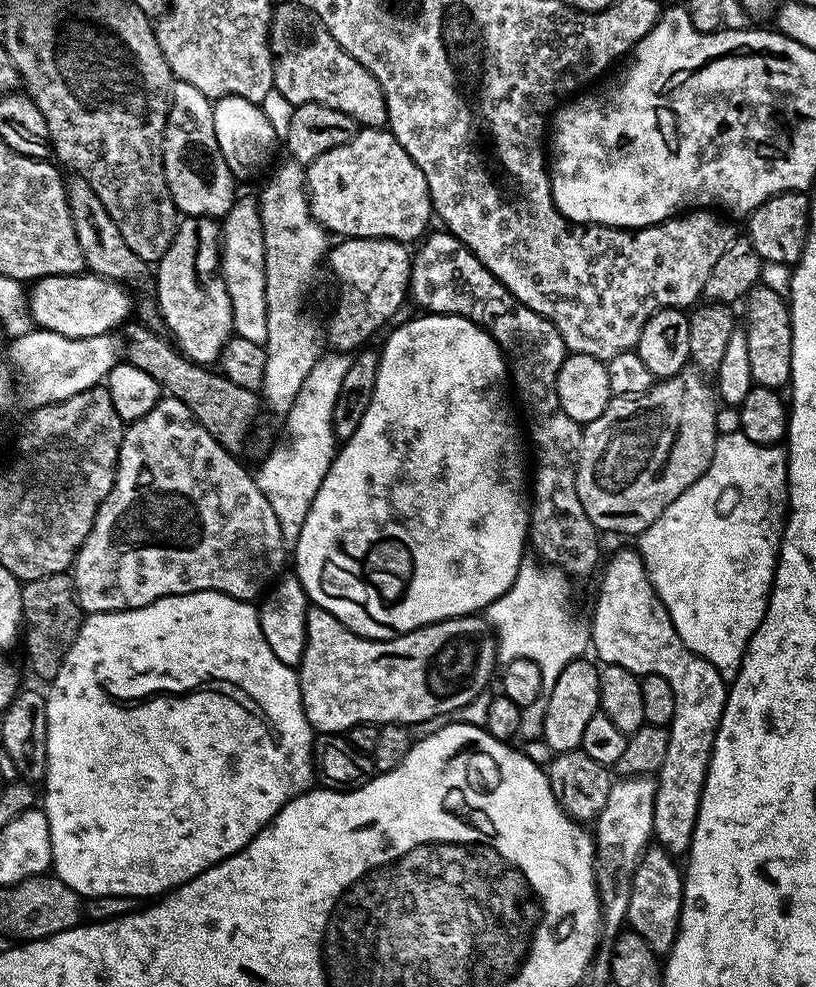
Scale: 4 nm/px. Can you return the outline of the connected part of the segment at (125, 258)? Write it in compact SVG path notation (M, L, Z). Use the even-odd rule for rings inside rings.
M75 174L69 175L64 181L64 191L68 193L68 205L72 211L74 230L78 238L78 246L84 255L87 271L103 276L105 280L123 282L125 285L151 285L154 276L150 271L149 261L138 258L138 254L134 254L134 250L126 246L126 238L122 238L118 226L114 226L114 218L110 218L110 214L102 206L98 194L94 194L90 182Z

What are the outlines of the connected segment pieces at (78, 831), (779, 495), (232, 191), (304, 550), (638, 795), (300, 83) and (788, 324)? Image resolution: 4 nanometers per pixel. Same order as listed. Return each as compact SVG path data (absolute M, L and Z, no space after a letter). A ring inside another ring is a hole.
M187 592L187 593L186 593L186 595L184 595L184 596L167 596L167 597L166 597L166 598L162 598L162 599L161 599L161 600L156 600L156 601L155 601L155 602L154 602L154 603L152 603L152 604L151 604L151 605L150 605L150 606L142 606L142 607L141 607L141 608L131 608L131 609L130 609L130 610L126 610L126 611L125 611L125 612L93 612L93 613L91 613L91 614L88 614L88 615L85 615L85 616L84 616L84 617L83 617L83 620L82 620L82 623L81 623L81 625L80 625L80 629L79 629L79 630L78 630L78 634L77 634L77 635L76 635L76 637L75 637L75 638L74 638L74 642L73 642L73 643L72 643L72 645L71 645L71 646L70 646L70 650L69 650L69 651L68 651L68 653L67 653L67 654L66 654L66 658L65 658L65 659L64 659L64 661L63 661L63 662L62 662L62 670L58 670L58 674L57 674L57 675L56 675L56 677L54 677L54 678L53 678L53 679L52 679L52 681L51 681L51 682L50 682L50 683L49 683L49 684L48 684L48 685L47 685L47 688L46 688L46 695L47 695L47 698L48 698L48 701L47 701L47 702L46 702L46 722L47 722L47 723L48 723L48 729L47 729L47 730L46 730L46 754L47 754L47 755L48 755L48 769L47 769L47 770L46 770L46 774L45 774L45 775L44 775L44 778L43 778L43 781L42 781L42 787L44 787L44 792L43 792L43 788L42 788L42 810L43 810L43 811L44 811L44 813L45 813L45 814L46 814L46 818L47 818L47 819L48 819L48 825L49 825L49 826L50 826L50 846L51 846L51 847L52 847L52 866L51 866L51 871L52 871L52 872L53 872L53 873L54 873L54 874L55 874L55 876L57 876L57 877L58 877L58 879L60 879L60 880L61 880L61 881L62 881L62 882L66 882L66 886L70 886L70 890L74 890L74 891L75 891L75 892L77 892L77 893L78 893L78 895L80 895L80 897L81 897L81 898L91 898L91 897L94 897L94 896L130 896L130 897L133 897L133 898L139 898L139 896L152 896L152 897L148 897L148 898L156 898L156 897L159 897L159 896L160 896L160 895L161 895L161 894L167 894L167 893L169 893L169 892L171 892L171 891L172 891L172 889L173 889L173 888L177 888L177 886L178 886L178 885L179 885L179 884L184 884L184 883L185 883L185 882L186 882L186 881L187 881L187 880L193 880L193 879L194 879L194 878L195 878L195 876L197 876L197 875L198 875L198 874L202 874L202 873L203 873L203 872L205 872L205 871L206 871L206 870L207 870L207 869L208 869L208 868L212 868L212 867L213 867L213 866L214 866L214 865L216 865L216 864L217 864L217 863L218 863L218 862L222 862L222 861L223 861L223 860L225 860L225 859L226 859L226 858L230 858L230 857L231 857L231 856L233 856L233 855L234 855L234 853L235 853L235 852L240 852L240 851L242 851L242 849L244 849L244 847L245 847L245 846L247 846L247 845L248 845L248 843L249 843L249 842L251 842L251 840L252 840L252 839L253 839L253 838L254 838L254 837L255 837L255 836L257 836L257 834L259 834L259 833L260 833L260 832L261 832L261 830L263 830L263 828L267 828L267 826L268 826L268 823L270 823L270 821L272 821L272 819L273 819L273 818L275 818L275 816L276 816L276 815L277 815L277 814L278 814L278 810L282 810L282 806L286 806L286 802L290 802L290 801L291 801L291 800L292 800L292 799L294 799L294 798L295 798L295 796L301 796L301 794L302 794L302 793L304 793L304 792L306 792L306 791L309 791L309 789L311 789L311 788L312 788L312 787L313 787L313 784L314 784L314 781L312 781L312 772L313 772L313 776L314 776L314 729L313 729L313 727L312 727L312 725L311 725L311 724L309 724L309 722L308 722L308 719L307 719L307 718L306 718L306 714L305 714L305 713L304 713L304 707L303 707L303 706L302 706L302 694L301 694L301 693L300 693L300 678L299 678L299 675L298 675L298 672L297 672L297 669L296 669L296 668L295 668L295 667L293 667L293 665L290 665L290 664L283 664L283 662L281 662L281 661L280 661L280 659L279 659L279 658L278 658L278 654L274 654L274 650L270 650L270 642L266 642L266 638L265 638L265 637L264 637L264 635L263 635L263 634L262 634L262 626L261 626L261 625L260 625L260 613L259 613L259 611L258 611L258 608L257 608L257 605L256 605L256 604L255 604L255 603L252 603L252 602L249 602L249 601L247 601L247 600L239 600L239 599L238 599L238 598L234 598L234 597L233 597L233 596L227 596L227 595L226 595L226 594L222 594L222 593L221 593L221 592Z
M732 430L716 441L710 466L644 532L639 533L638 551L644 561L656 596L668 608L670 618L684 645L695 656L701 656L718 670L726 682L736 679L748 643L764 621L776 561L784 534L788 508L788 465L790 456L783 447L754 444L738 430Z
M192 84L171 85L168 121L164 127L164 173L176 211L185 217L223 218L238 196L237 181L214 134L212 105L213 101Z
M463 314L420 315L424 316L398 325L389 334L380 352L378 378L370 406L366 414L362 414L358 430L354 430L354 434L343 441L337 451L322 486L318 486L318 494L306 514L306 522L302 522L300 536L294 541L294 574L300 580L309 601L315 607L334 614L334 618L367 640L389 640L401 632L412 632L440 620L479 613L499 596L506 594L506 590L510 590L525 559L524 544L526 548L530 536L530 484L527 479L524 481L524 448L520 445L522 428L516 425L516 416L512 413L513 401L506 383L504 354L489 332Z
M630 776L613 783L606 806L594 821L594 860L596 891L600 898L600 919L603 935L615 937L628 918L628 891L632 875L645 848L653 839L656 780L652 776Z
M289 2L289 4L280 4L277 3L275 5L273 14L272 14L272 35L270 37L272 41L272 83L274 85L275 91L277 93L281 92L282 95L285 96L286 99L289 100L289 105L295 106L298 104L325 104L326 106L330 106L334 110L338 110L342 114L346 114L347 116L352 117L353 120L356 121L357 125L367 126L370 128L384 128L388 122L388 110L387 110L387 102L384 97L384 90L382 86L376 80L374 74L370 72L368 69L364 69L357 61L354 60L334 40L331 36L330 32L327 29L322 21L311 12L309 8L303 8L301 5L296 4L295 2Z
M763 282L748 291L746 299L743 301L744 320L748 325L742 328L746 338L746 350L750 350L750 374L753 385L762 388L783 389L792 379L792 313L790 304L781 293L773 288L767 288Z

